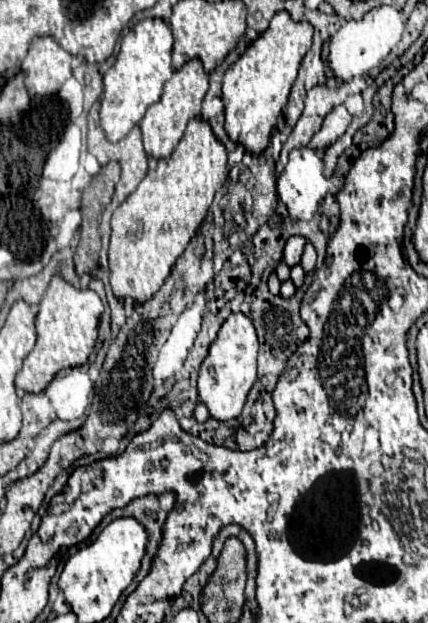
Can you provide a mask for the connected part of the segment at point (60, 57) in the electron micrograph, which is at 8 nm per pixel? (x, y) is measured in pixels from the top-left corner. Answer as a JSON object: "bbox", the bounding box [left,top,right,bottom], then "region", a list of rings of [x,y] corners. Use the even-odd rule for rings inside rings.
{"bbox":[22,36,72,96],"region":[[[38,36],[22,62],[22,76],[30,96],[56,94],[72,76],[72,54],[50,36]]]}

